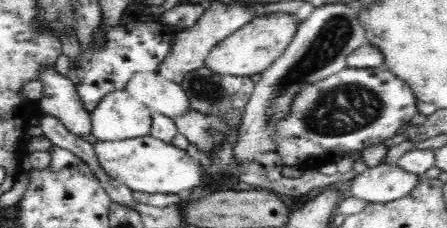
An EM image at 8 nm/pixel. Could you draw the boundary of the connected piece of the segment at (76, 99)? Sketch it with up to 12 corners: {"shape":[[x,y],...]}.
{"shape":[[56,67],[37,72],[38,105],[75,136],[92,134],[75,84]]}

